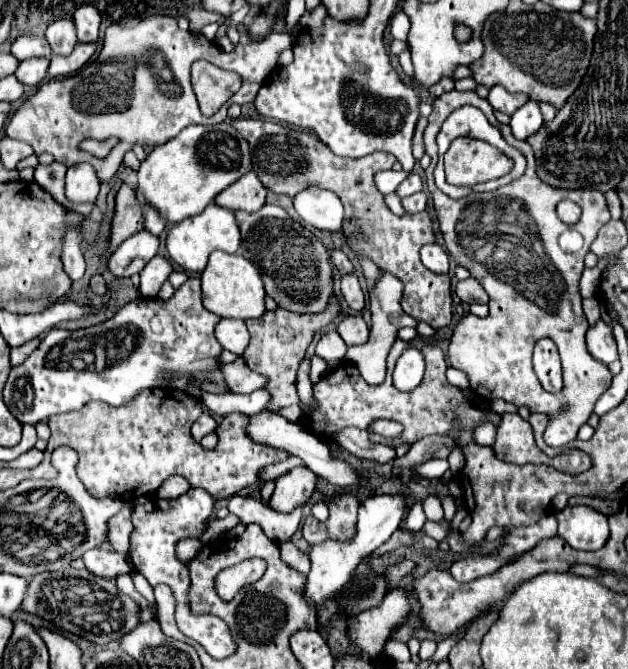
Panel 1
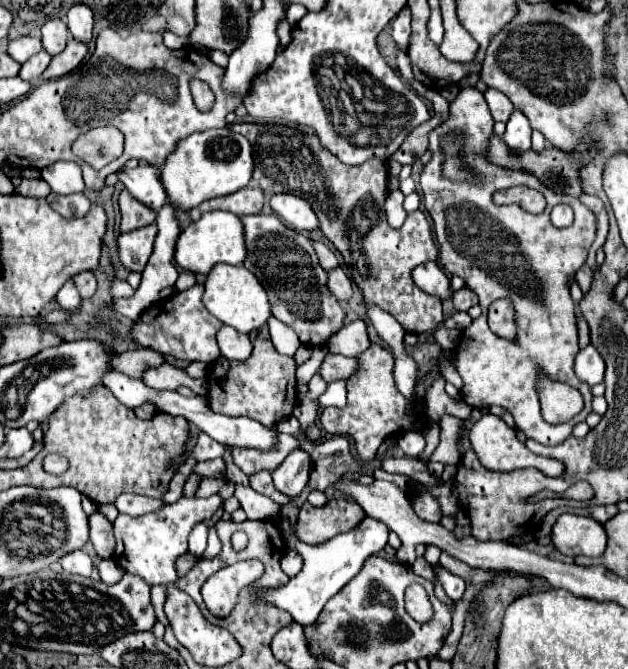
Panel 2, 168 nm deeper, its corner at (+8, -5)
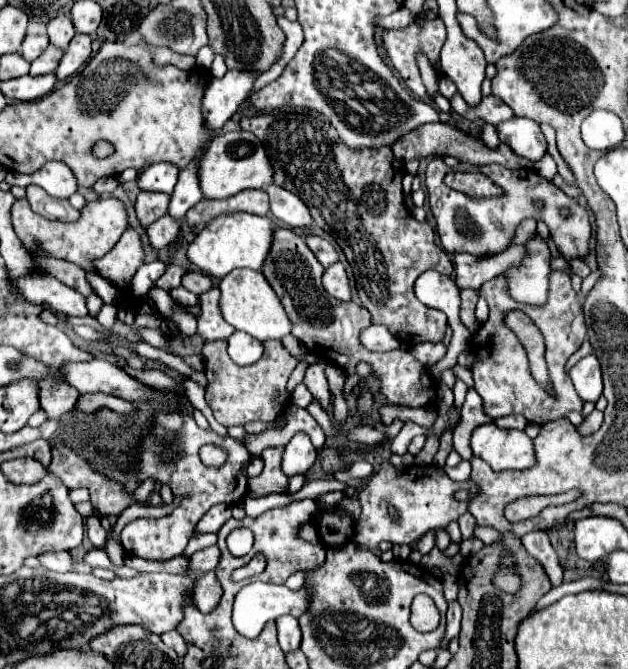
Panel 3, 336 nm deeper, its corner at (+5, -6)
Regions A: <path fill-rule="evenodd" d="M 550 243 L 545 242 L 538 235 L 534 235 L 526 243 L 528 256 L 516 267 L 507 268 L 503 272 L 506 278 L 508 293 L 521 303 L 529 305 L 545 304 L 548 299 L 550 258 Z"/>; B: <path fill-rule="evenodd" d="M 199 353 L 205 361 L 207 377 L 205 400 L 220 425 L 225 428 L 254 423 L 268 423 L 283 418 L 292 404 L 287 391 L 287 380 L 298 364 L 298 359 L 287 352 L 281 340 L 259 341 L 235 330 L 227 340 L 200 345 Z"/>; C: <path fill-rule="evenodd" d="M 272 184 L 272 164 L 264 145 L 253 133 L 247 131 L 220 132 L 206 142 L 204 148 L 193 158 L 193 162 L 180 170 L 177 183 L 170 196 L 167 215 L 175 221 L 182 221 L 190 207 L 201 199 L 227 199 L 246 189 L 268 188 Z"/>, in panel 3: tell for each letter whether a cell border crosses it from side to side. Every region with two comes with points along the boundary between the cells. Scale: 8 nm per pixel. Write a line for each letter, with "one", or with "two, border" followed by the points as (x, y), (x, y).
A: one
B: two, border (226, 340), (227, 354), (240, 365), (251, 364), (259, 358), (263, 350), (262, 342)
C: two, border (201, 151), (197, 158), (196, 172), (197, 183), (204, 197)

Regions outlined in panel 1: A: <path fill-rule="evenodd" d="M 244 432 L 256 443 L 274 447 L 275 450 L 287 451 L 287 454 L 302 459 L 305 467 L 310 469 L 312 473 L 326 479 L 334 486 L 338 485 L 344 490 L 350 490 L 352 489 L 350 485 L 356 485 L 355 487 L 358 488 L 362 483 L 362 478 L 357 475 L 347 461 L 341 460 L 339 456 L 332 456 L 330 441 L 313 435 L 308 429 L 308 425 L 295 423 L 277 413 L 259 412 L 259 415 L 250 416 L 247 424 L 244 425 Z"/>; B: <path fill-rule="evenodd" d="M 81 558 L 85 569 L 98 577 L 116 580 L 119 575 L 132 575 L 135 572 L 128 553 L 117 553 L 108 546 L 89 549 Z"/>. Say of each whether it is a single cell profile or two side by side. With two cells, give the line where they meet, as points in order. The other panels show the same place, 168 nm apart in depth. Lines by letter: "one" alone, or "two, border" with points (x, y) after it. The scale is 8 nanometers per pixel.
A: one
B: one

